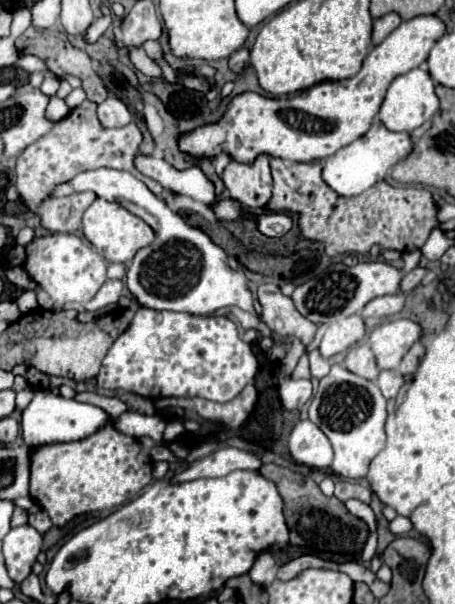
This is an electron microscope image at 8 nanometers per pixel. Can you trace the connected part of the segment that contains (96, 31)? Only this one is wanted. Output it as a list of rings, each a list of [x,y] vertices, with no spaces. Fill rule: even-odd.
[[[102,16],[102,18],[98,18],[90,28],[88,28],[88,32],[86,32],[86,40],[88,42],[96,42],[102,34],[104,34],[104,30],[110,26],[110,16]]]

